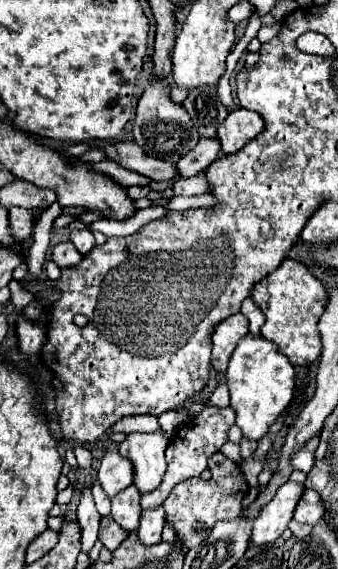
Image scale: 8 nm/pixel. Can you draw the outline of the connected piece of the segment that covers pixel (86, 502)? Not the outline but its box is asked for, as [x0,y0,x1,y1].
[78,487,100,553]

